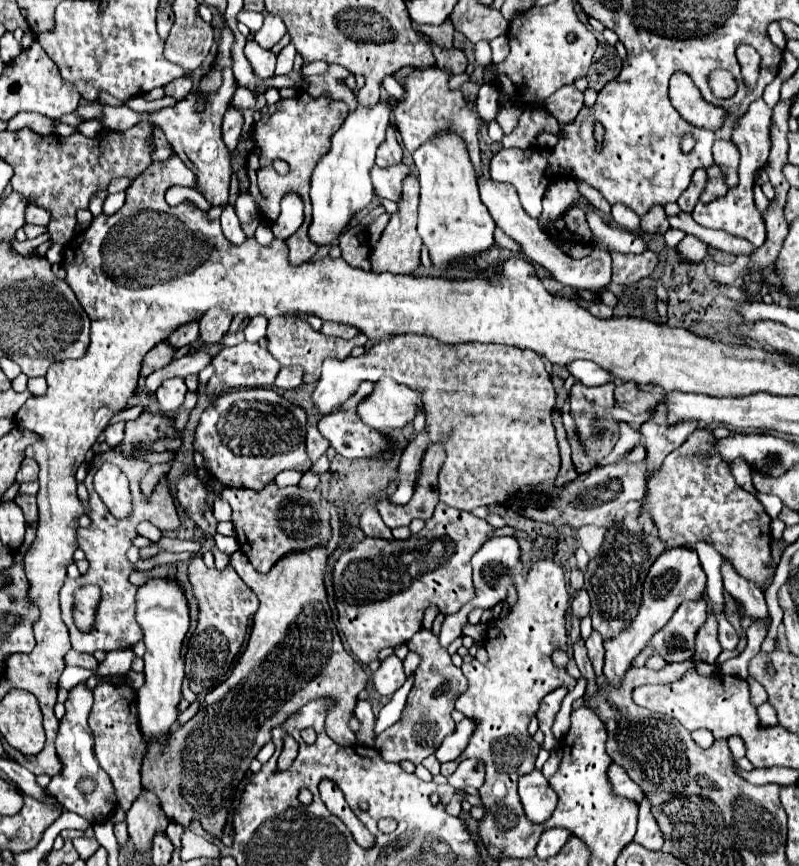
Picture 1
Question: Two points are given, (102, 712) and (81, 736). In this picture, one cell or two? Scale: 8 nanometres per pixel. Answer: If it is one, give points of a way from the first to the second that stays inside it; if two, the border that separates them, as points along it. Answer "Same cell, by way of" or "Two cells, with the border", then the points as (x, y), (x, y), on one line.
Two cells, with the border (94, 691), (94, 704), (88, 717), (88, 725), (94, 736), (94, 755), (99, 766), (109, 774), (113, 781), (117, 805)

